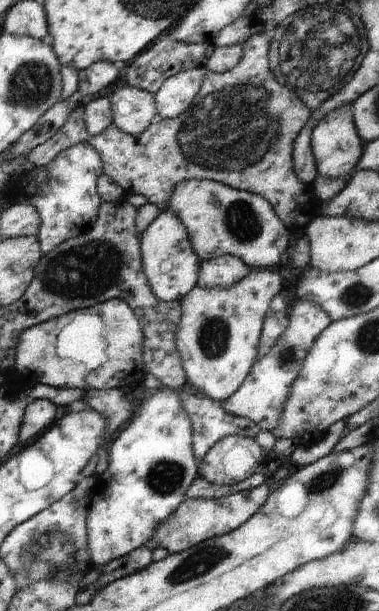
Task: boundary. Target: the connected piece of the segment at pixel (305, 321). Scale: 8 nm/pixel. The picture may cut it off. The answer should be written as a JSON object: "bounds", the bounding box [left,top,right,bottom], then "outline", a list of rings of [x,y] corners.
{"bounds":[220,299,332,431],"outline":[[[302,299],[290,309],[288,326],[279,342],[263,359],[255,362],[241,387],[230,398],[220,403],[225,413],[247,418],[265,431],[273,431],[279,423],[282,405],[287,401],[289,388],[299,375],[303,360],[307,357],[315,338],[332,322],[330,315],[321,306]]]}

